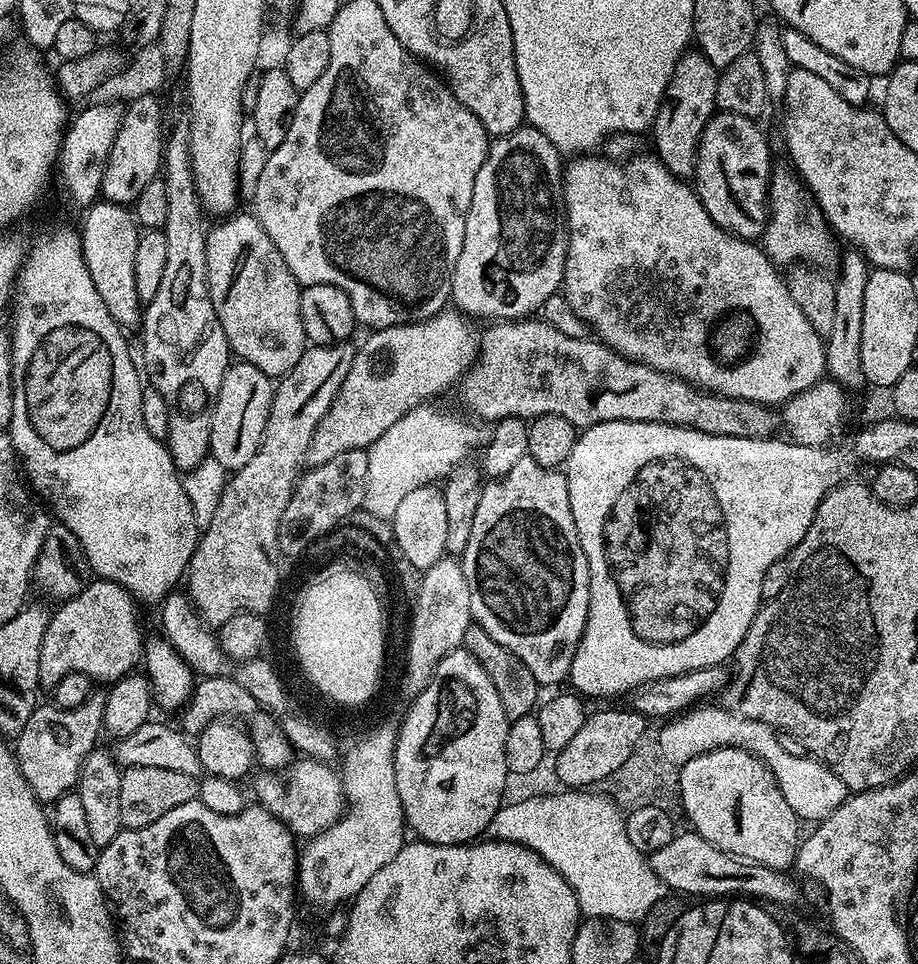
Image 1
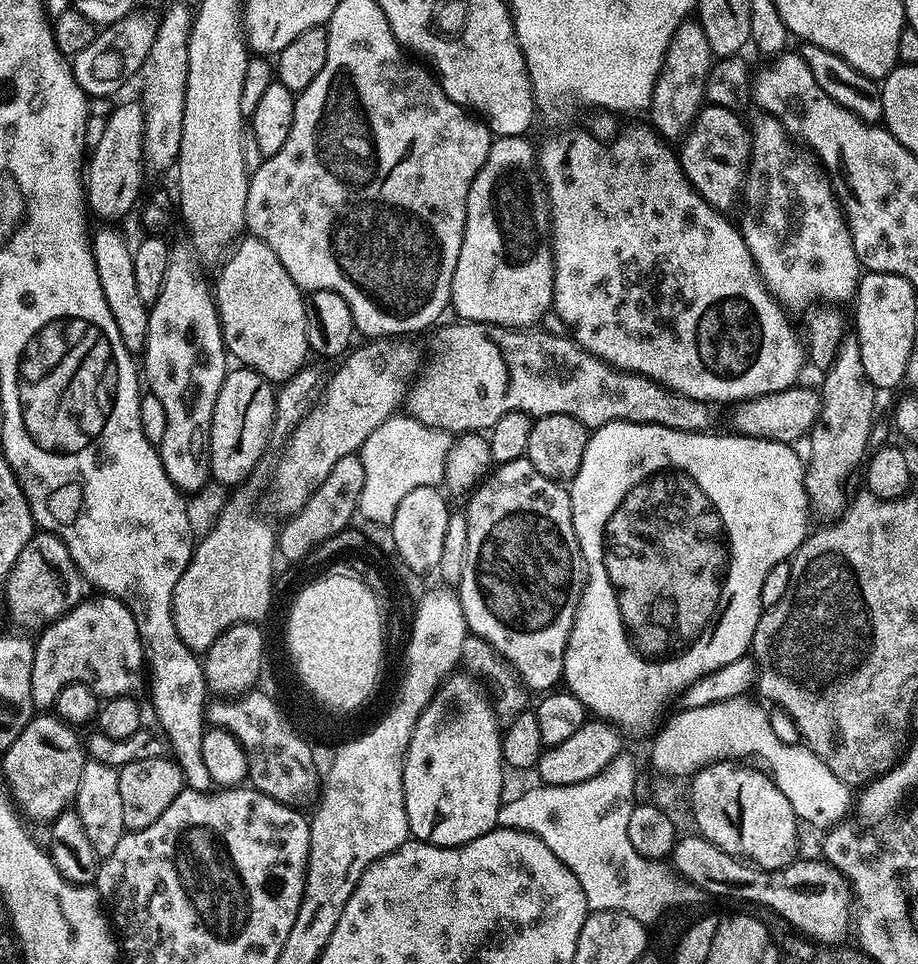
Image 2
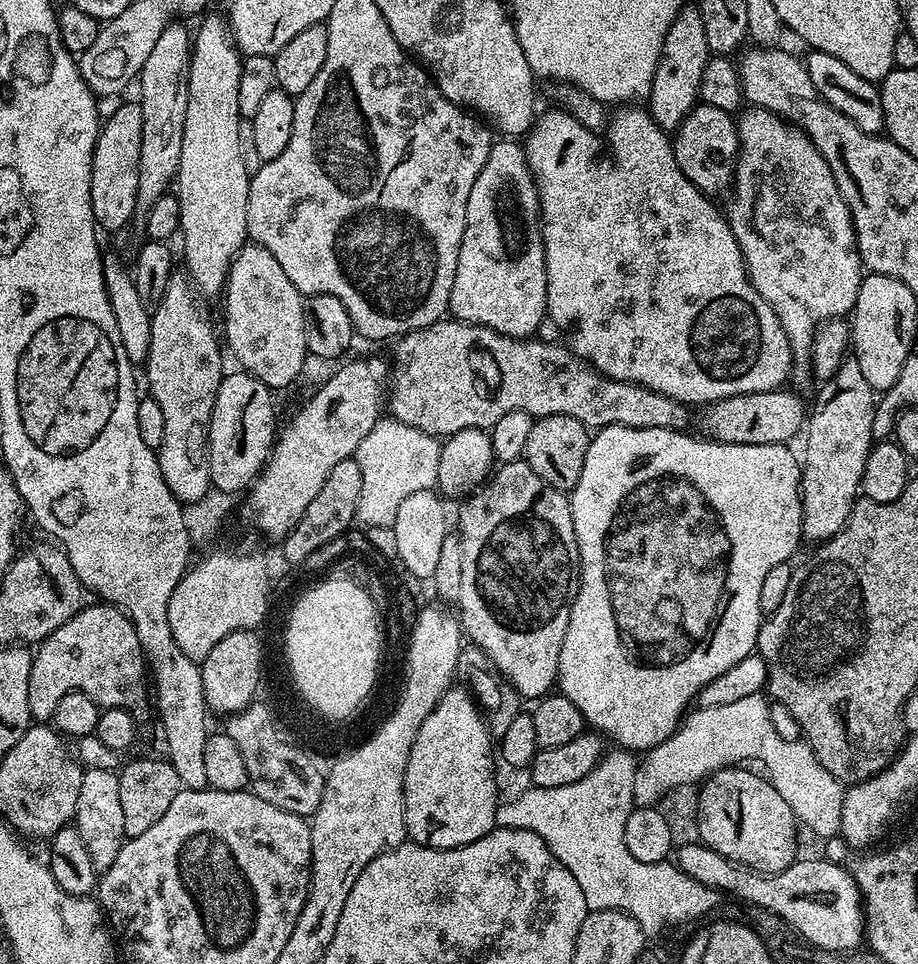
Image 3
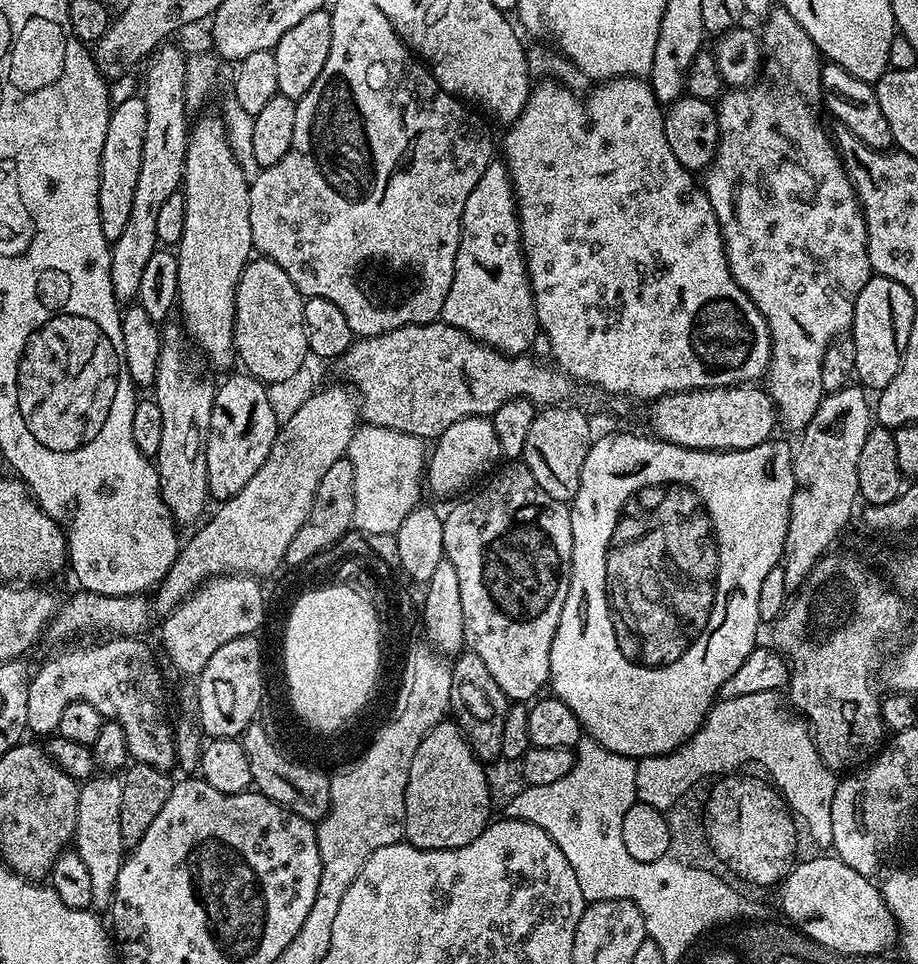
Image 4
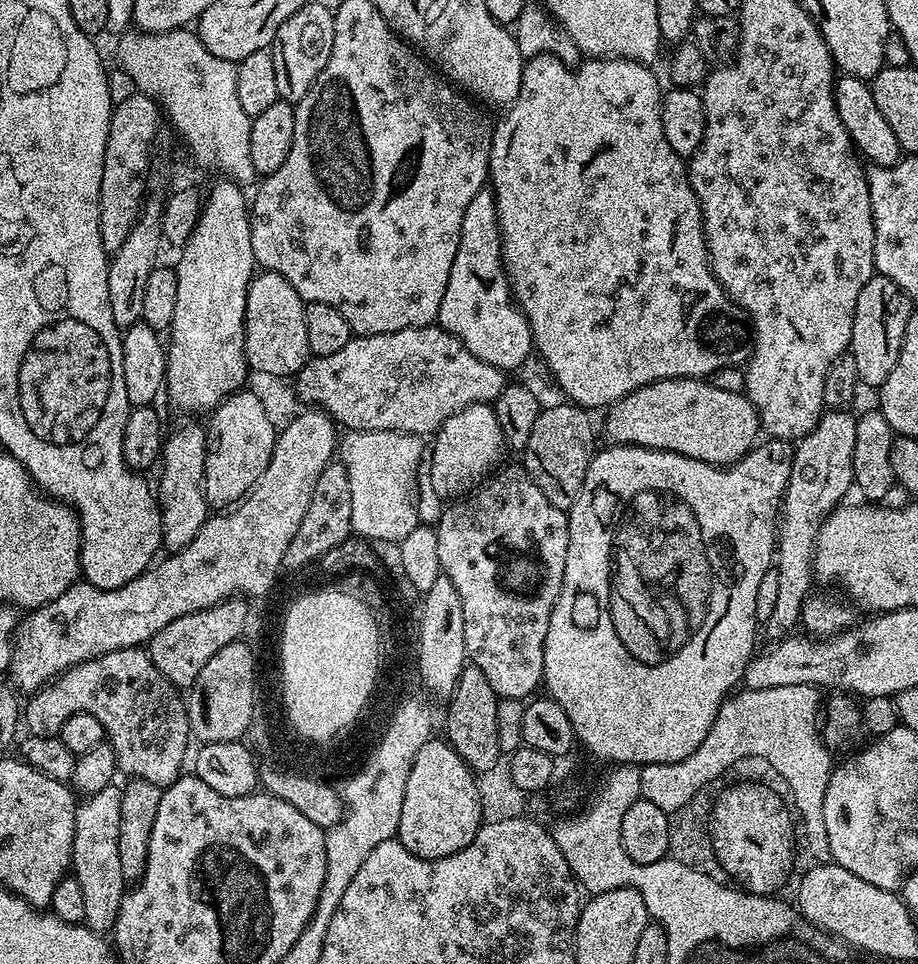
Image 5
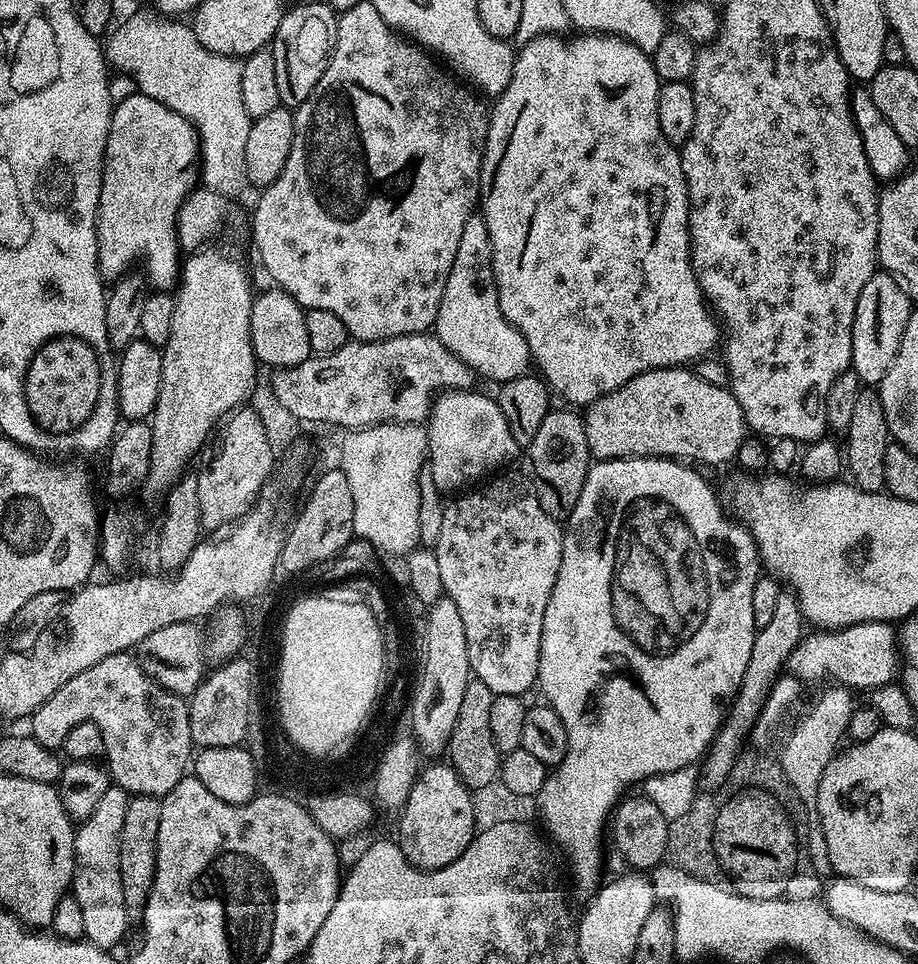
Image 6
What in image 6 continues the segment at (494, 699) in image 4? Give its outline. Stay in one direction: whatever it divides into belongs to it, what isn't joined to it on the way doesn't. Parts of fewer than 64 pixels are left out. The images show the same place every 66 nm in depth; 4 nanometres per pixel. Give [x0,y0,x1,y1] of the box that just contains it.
[446,678,502,790]

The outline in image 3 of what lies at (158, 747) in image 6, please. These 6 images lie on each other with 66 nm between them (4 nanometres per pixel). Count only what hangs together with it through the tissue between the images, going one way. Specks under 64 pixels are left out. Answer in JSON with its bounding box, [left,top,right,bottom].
[28,603,150,721]

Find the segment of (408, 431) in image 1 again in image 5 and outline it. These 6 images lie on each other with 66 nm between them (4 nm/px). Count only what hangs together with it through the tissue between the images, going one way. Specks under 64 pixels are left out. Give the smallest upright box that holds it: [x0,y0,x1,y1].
[338,430,424,542]

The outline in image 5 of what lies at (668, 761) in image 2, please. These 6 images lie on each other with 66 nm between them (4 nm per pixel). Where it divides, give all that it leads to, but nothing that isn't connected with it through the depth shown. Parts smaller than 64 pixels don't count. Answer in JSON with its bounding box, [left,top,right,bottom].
[640,684,834,861]

